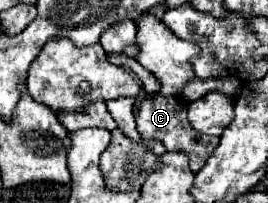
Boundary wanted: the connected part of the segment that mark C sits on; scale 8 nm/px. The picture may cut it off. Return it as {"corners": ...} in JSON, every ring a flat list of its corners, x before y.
{"corners":[[153,94,153,96,145,96,135,112,135,122,137,122,137,132,141,136,141,140,159,140,167,152,183,152,189,156,189,168,193,174,197,174,207,158,215,152,219,138,215,136,207,136,201,132,195,132,187,120,187,108,185,104,181,104,183,100,175,98,175,96,161,96,161,94]]}

